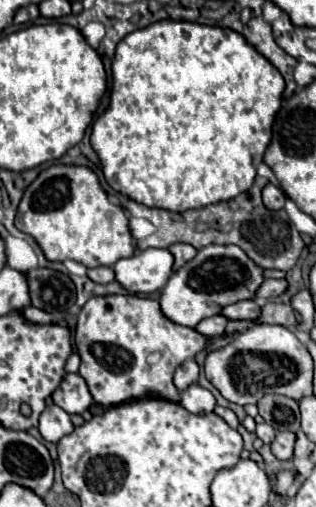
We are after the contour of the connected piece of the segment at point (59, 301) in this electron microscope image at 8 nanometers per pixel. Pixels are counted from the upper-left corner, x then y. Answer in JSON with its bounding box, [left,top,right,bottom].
[29,269,77,313]

